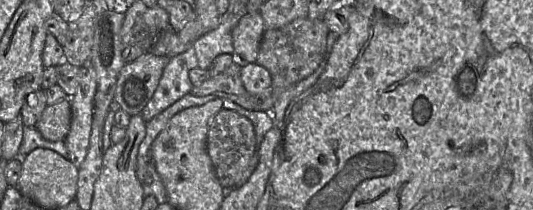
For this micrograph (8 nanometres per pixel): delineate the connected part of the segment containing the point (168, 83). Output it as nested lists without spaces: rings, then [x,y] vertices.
[[[193,45],[170,59],[152,98],[141,112],[146,122],[191,93],[193,84],[189,72],[194,68],[198,68],[198,60]]]

